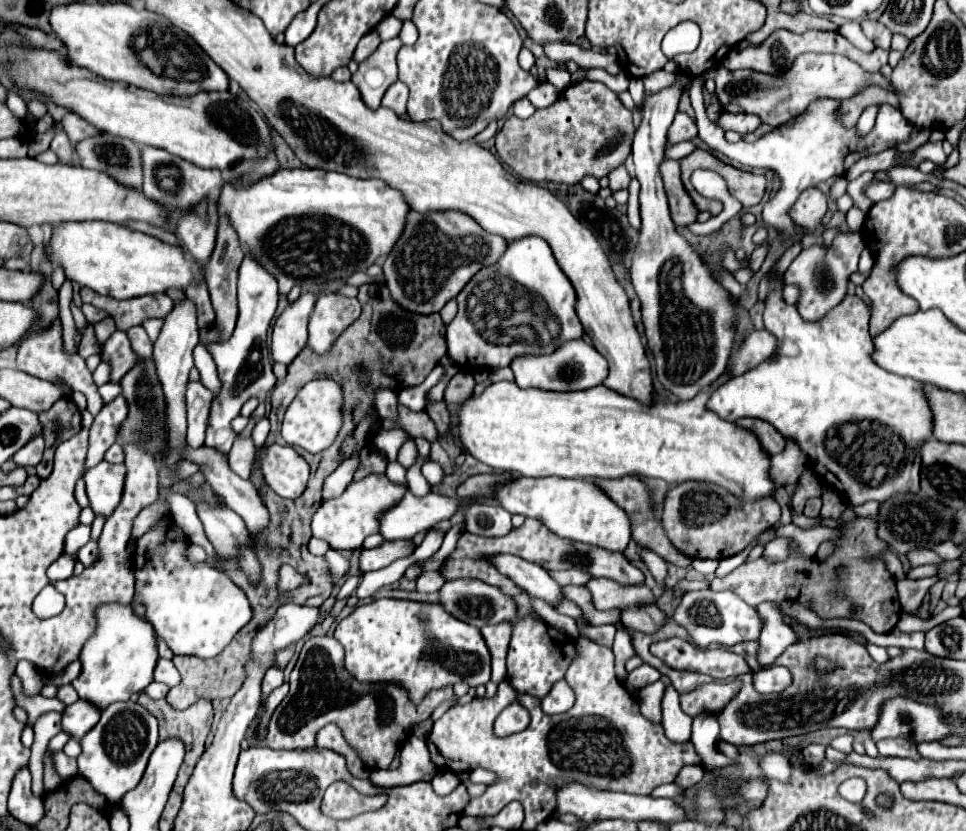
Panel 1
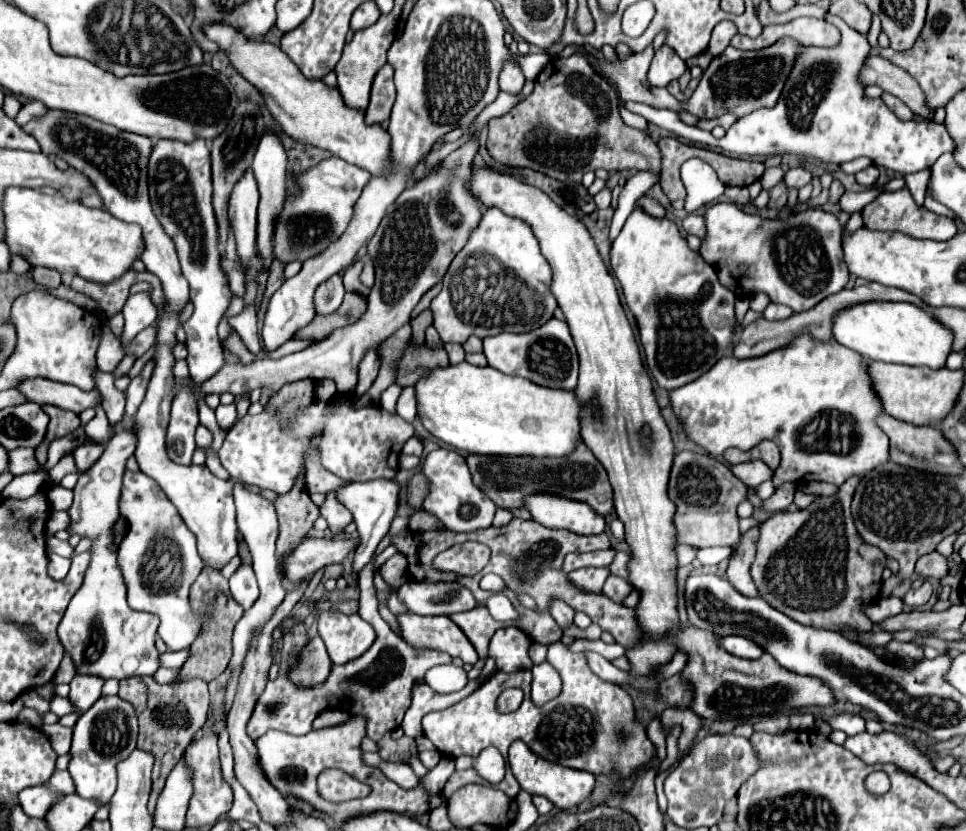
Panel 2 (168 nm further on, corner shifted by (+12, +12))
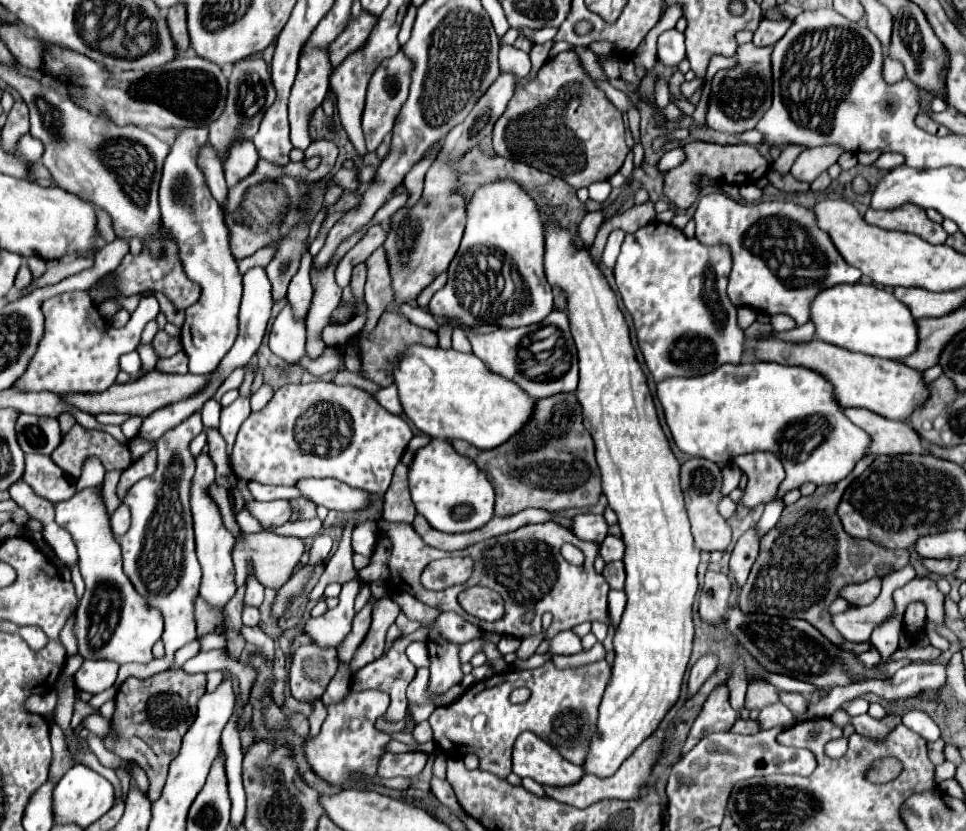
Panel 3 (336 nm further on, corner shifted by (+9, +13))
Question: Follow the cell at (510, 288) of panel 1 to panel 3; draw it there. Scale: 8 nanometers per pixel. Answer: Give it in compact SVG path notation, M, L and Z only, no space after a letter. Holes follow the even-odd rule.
M513 181L481 185L467 203L467 227L461 247L447 269L447 285L429 303L429 313L445 317L453 329L471 329L487 323L497 327L523 327L543 321L553 311L551 285L543 275L543 247L543 221L535 201Z

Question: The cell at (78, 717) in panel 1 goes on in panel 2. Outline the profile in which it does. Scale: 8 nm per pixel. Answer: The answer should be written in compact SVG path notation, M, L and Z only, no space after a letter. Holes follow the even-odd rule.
M76 674L70 682L70 702L80 712L86 712L102 696L102 686L104 686L104 678L100 676Z

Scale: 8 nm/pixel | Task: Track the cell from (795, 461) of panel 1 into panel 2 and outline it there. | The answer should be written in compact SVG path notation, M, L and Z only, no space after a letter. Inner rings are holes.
M744 462L744 464L736 464L736 466L730 466L730 472L740 480L744 482L748 488L754 488L758 486L760 482L764 480L770 480L774 472L768 470L768 466L764 466L764 462Z

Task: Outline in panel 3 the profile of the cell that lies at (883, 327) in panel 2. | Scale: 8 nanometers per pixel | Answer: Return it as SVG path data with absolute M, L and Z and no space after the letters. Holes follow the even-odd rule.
M837 285L821 291L811 303L811 321L815 323L815 337L831 345L859 351L881 359L905 359L915 353L919 345L919 331L915 317L905 309L893 293L875 285Z

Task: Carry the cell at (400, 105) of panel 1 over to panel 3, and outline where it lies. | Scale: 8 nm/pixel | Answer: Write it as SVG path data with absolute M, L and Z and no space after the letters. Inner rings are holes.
M399 51L395 57L383 61L379 69L373 73L367 87L367 103L363 111L363 133L365 133L367 151L375 151L383 141L383 137L393 129L395 117L409 93L409 71L411 71L411 61Z

